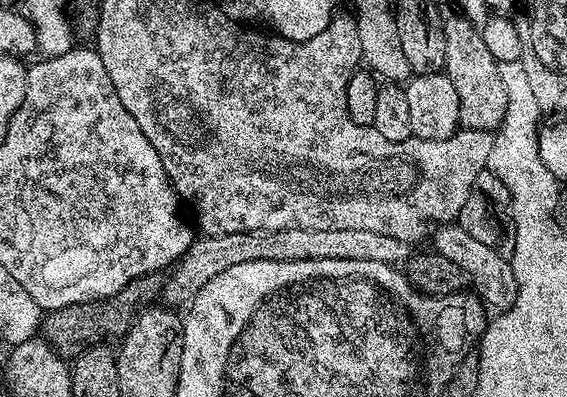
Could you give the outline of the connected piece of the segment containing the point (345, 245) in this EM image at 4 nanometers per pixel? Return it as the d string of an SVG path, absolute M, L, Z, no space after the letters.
M274 230L273 232L239 232L221 236L205 236L193 239L192 245L176 261L174 267L164 277L162 300L165 305L187 305L222 270L238 266L238 262L306 262L322 258L338 258L350 262L382 262L400 266L413 255L412 244L402 242L400 238L389 238L386 234L377 234L375 230Z

